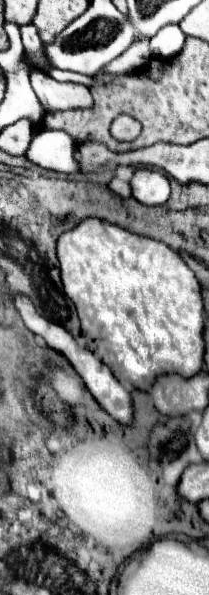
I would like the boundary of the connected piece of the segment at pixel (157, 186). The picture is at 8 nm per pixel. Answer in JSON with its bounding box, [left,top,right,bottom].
[130,169,170,205]

